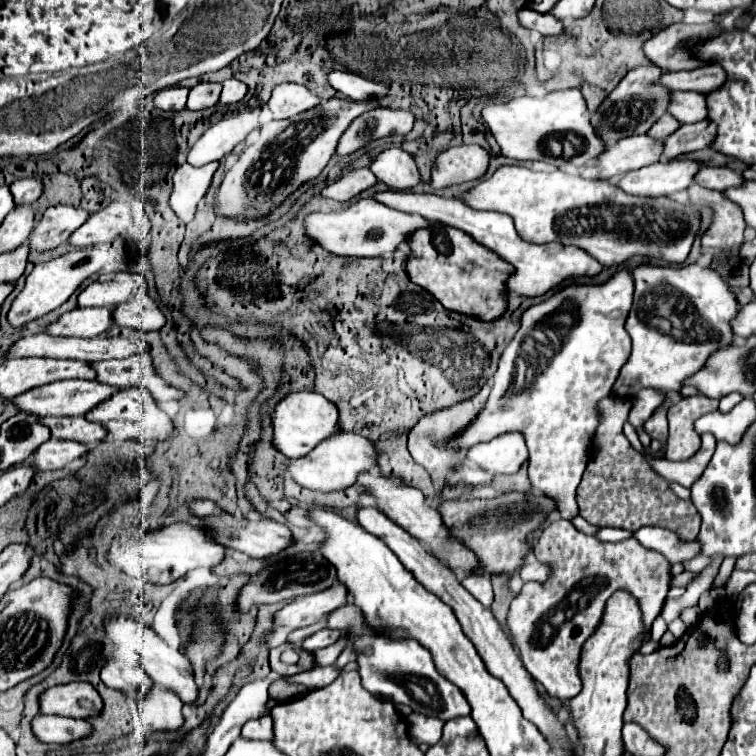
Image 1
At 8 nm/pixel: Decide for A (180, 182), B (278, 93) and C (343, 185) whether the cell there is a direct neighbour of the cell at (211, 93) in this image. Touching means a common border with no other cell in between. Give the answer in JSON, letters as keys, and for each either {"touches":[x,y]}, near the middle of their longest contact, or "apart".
{"A":"apart","B":"apart","C":"apart"}

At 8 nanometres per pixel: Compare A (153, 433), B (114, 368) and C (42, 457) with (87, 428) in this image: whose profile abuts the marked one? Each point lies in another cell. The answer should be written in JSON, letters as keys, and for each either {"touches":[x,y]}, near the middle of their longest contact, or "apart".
{"A":{"touches":[97,422]},"B":"apart","C":{"touches":[71,440]}}

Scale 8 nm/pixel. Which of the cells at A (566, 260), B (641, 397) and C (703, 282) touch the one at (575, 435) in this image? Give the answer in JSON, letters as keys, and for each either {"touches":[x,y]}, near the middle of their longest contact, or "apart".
{"A":{"touches":[574,278]},"B":"apart","C":{"touches":[626,331]}}

